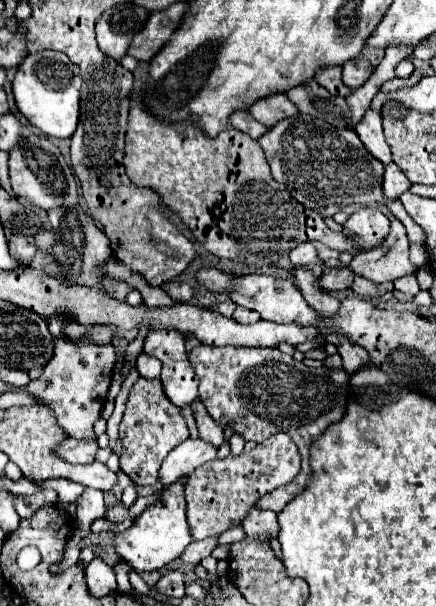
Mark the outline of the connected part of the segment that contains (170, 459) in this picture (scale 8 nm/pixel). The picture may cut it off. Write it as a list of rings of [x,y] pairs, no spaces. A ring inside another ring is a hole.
[[[187,438],[179,448],[173,448],[173,452],[163,460],[163,466],[159,470],[161,484],[171,484],[179,476],[189,476],[197,466],[205,464],[207,460],[217,458],[217,448],[201,438]]]

